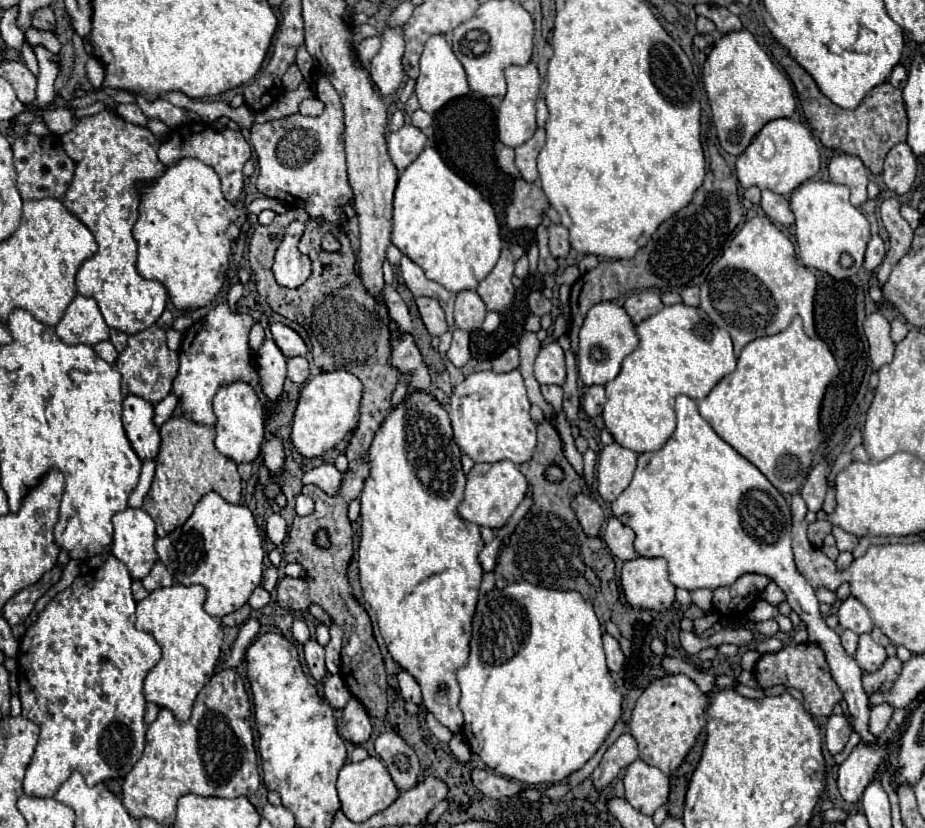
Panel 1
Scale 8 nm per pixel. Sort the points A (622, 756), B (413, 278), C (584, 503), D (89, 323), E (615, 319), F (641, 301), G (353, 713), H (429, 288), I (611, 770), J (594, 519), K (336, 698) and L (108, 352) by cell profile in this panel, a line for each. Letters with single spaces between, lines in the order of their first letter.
A I
B H
C J
D
E
F
G
K
L

